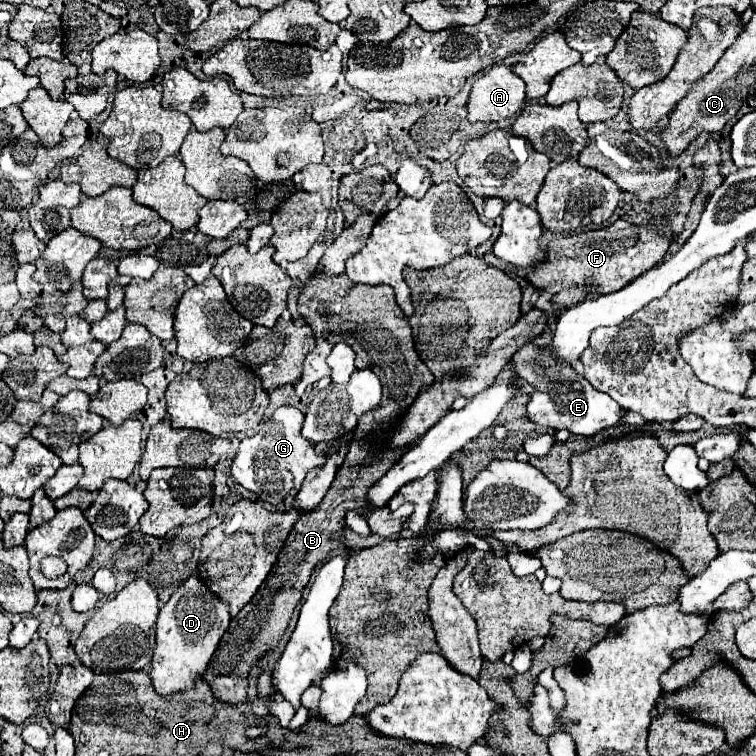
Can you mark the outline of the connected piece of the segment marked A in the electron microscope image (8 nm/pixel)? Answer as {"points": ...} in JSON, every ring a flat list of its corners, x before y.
{"points":[[495,64,487,74,475,80,469,102,469,122,499,122,511,118,525,104,525,82,511,66]]}

